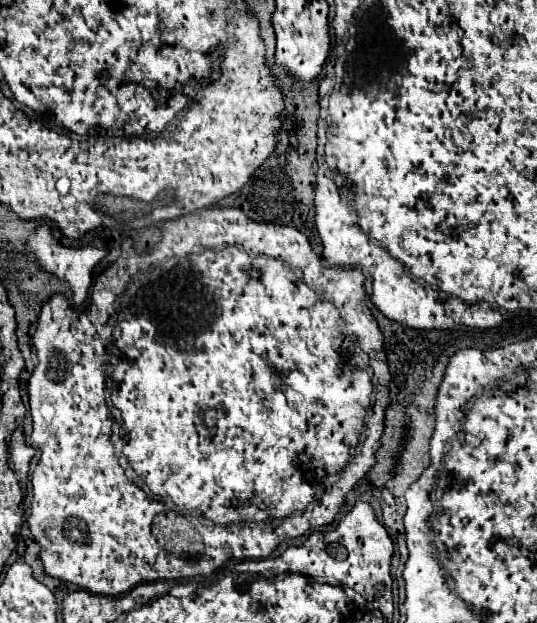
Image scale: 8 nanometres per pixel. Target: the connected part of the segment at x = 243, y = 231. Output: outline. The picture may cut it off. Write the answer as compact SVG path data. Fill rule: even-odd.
M206 208L206 210L200 210L200 212L192 212L192 214L189 214L189 215L186 215L186 216L183 216L183 217L181 217L181 218L180 218L180 219L178 219L178 220L175 220L175 221L168 221L168 222L164 222L164 223L160 223L160 229L161 229L161 232L162 232L162 226L164 226L164 224L166 224L166 228L164 228L164 236L166 236L166 240L164 240L164 244L166 244L166 242L172 242L172 246L174 246L174 244L176 244L176 254L166 254L166 250L162 250L162 246L160 246L160 248L156 248L156 252L154 252L154 254L150 254L150 262L142 262L142 266L140 266L140 270L138 270L138 274L136 274L136 276L134 276L134 270L132 270L132 274L128 274L128 272L122 272L122 270L126 270L126 268L122 268L122 264L124 264L124 260L122 260L122 258L126 258L126 256L124 256L124 254L122 254L122 256L120 256L120 258L118 258L118 260L116 260L116 262L114 262L114 264L110 264L110 266L108 266L108 267L107 267L107 268L106 268L106 270L104 270L104 272L102 272L102 274L98 274L98 276L97 276L97 277L96 277L96 279L95 279L95 282L94 282L94 283L93 283L93 287L92 287L92 298L90 298L90 300L88 300L88 304L84 304L84 306L72 306L72 304L68 304L68 300L66 300L66 296L64 296L64 294L52 294L52 296L50 296L50 298L48 298L48 300L46 300L46 302L44 302L44 306L42 306L42 310L40 310L40 316L38 316L38 328L36 328L36 334L34 334L34 338L32 338L32 342L34 342L34 348L36 348L36 350L38 350L38 358L40 358L40 362L38 362L38 366L36 366L36 370L34 370L34 374L32 374L32 378L30 378L30 382L28 382L28 396L30 396L30 412L32 412L32 418L34 418L34 432L32 432L32 444L34 444L34 446L36 446L36 448L38 448L38 450L40 450L40 464L36 464L36 468L34 468L34 472L32 472L32 492L34 492L34 498L32 498L32 504L30 504L30 508L32 508L32 514L30 514L30 520L28 520L28 524L30 524L30 530L32 530L32 534L34 534L34 538L36 538L36 542L38 542L38 544L40 544L40 548L42 548L42 552L40 552L40 558L42 558L42 564L44 564L44 570L46 570L46 574L50 574L50 576L54 576L54 578L60 578L60 580L66 580L66 582L72 582L72 584L76 584L76 586L80 586L80 588L84 588L84 590L88 590L88 592L92 592L92 594L100 594L100 596L118 596L118 594L124 594L124 592L128 592L128 590L132 590L132 588L134 588L134 586L138 586L138 584L144 584L144 582L158 582L158 580L178 580L178 578L192 578L192 576L210 576L210 574L212 574L212 572L214 572L214 570L216 570L216 568L220 568L220 566L222 566L222 564L224 564L224 562L226 562L226 560L230 560L230 558L238 558L238 560L256 560L256 558L266 558L266 556L270 556L270 554L272 554L272 552L274 552L274 550L276 550L276 548L278 548L278 544L280 544L280 542L282 542L282 540L286 540L286 538L296 538L296 536L302 536L302 534L304 534L304 532L308 532L308 530L316 530L316 528L320 528L320 526L326 526L326 524L332 524L332 522L334 522L334 518L336 518L336 514L338 514L338 512L340 512L340 508L342 508L342 506L344 506L344 504L346 504L346 494L348 494L348 492L350 492L350 490L352 490L352 486L354 486L354 484L356 484L356 482L358 482L358 480L360 480L360 478L362 478L362 476L364 476L364 474L366 474L366 472L368 472L368 470L370 470L370 468L372 468L372 466L370 466L370 460L374 460L374 452L376 452L376 450L378 450L378 440L380 440L380 436L382 436L382 430L384 430L384 412L386 412L386 408L388 408L388 404L390 404L390 396L388 396L388 394L390 394L390 390L388 390L388 384L390 384L390 378L392 378L392 376L390 376L390 370L388 370L388 362L386 362L386 352L384 352L384 336L382 336L382 332L380 332L380 328L378 328L378 324L376 324L376 320L374 320L374 316L372 316L372 312L370 312L370 310L368 310L368 306L366 306L366 290L364 290L364 282L366 282L366 278L364 278L364 274L362 274L362 272L360 272L360 270L352 270L352 268L348 268L348 270L336 270L336 268L326 268L326 266L322 266L322 262L320 262L320 258L318 258L318 256L316 256L316 254L314 254L314 252L312 252L312 248L310 248L310 242L308 242L308 238L306 238L306 236L304 236L304 234L302 234L302 232L298 232L298 230L296 230L296 228L290 228L290 226L274 226L274 224L262 224L262 222L254 222L254 220L250 220L250 218L246 218L246 216L244 216L244 214L242 214L242 210L238 210L238 208ZM292 268L294 268L294 270L296 270L296 268L298 268L298 270L302 270L302 276L304 276L304 280L302 280L302 278L298 278L298 276L296 276L296 272L294 272L294 270L292 270ZM342 318L344 318L344 320L346 320L346 322L348 322L348 326L350 326L350 330L352 330L352 334L354 334L354 338L356 338L356 340L358 340L358 342L360 342L360 346L362 346L362 350L364 350L364 352L366 352L366 354L368 354L368 358L370 358L370 366L376 366L376 372L374 372L374 380L376 380L376 382L378 382L378 390L382 390L382 400L378 400L378 402L376 402L376 406L372 406L372 410L370 410L370 412L368 412L368 416L366 416L366 406L370 406L370 404L372 404L372 396L374 396L374 384L372 384L372 374L370 374L370 370L368 370L368 368L360 368L360 366L348 366L348 360L350 360L350 354L348 354L348 350L350 350L350 348L352 348L352 346L354 346L354 342L352 342L352 338L350 338L350 336L348 336L348 332L346 332L346 330L344 330L344 328L342 328L342 326L344 326L344 320L342 320ZM113 340L114 340L114 348L116 348L116 350L118 350L118 354L120 354L120 358L118 358L118 360L116 360L116 362L112 362L112 364L110 364L110 368L108 368L108 376L110 376L110 380L112 380L112 382L110 382L110 402L112 402L112 414L114 414L114 418L116 418L116 422L118 422L118 426L120 426L120 434L124 434L124 442L122 442L122 444L124 444L124 446L122 446L122 454L124 454L124 456L126 456L126 458L128 458L128 466L130 466L130 468L132 468L132 470L134 470L134 472L136 472L136 474L138 474L138 478L142 478L142 476L144 476L144 482L146 482L146 486L148 486L148 488L150 488L150 492L152 492L152 494L154 494L154 496L158 496L158 498L162 498L162 500L166 500L166 498L170 498L170 500L172 500L172 502L174 502L174 506L176 506L176 510L178 510L178 512L184 512L184 514L200 514L200 516L204 516L204 518L208 518L208 520L212 520L212 522L214 522L214 524L212 524L212 522L210 522L210 524L206 524L206 522L204 522L204 520L202 520L202 518L194 518L194 516L192 516L192 518L188 518L188 516L182 516L182 514L178 514L178 512L174 512L174 510L170 510L170 508L168 508L168 506L166 506L166 504L164 504L164 502L162 502L162 500L156 500L156 498L150 498L150 496L146 496L146 494L144 494L144 492L142 492L142 490L140 490L140 488L138 488L138 486L136 486L136 484L132 484L132 482L130 482L130 480L128 480L128 478L126 478L126 474L124 474L124 470L122 470L122 468L120 468L120 466L118 466L118 460L116 460L116 456L114 456L114 448L112 448L112 442L111 442L111 434L112 434L112 426L113 426L113 423L114 423L114 421L113 421L113 419L112 419L112 418L111 418L111 417L110 417L110 414L108 414L108 406L106 406L106 396L104 396L104 384L106 384L106 364L108 364L108 360L109 360L109 358L111 358L111 357L112 357L112 355L111 355L111 353L110 353L110 351L111 351L111 349L112 349L112 348L113 348L113 345L110 345L110 344L112 344L112 343L113 343ZM364 416L366 416L366 420L370 420L370 426L368 426L368 428L366 428L366 432L364 432L364 434L366 434L366 438L364 438L364 442L362 442L362 446L360 446L360 452L358 452L358 458L354 458L354 460L352 460L352 462L350 462L350 464L348 464L348 460L350 460L350 458L352 458L352 456L354 456L354 452L356 452L356 446L358 446L358 438L360 438L360 434L362 434L362 426L364 426ZM326 478L328 478L328 488L326 488L326 492L324 492L324 500L322 500L322 502L320 502L320 504L316 504L316 506L314 506L314 508L312 508L312 510L306 510L306 508L308 508L308 504L312 504L312 502L316 502L316 498L318 498L318 496L320 496L320 490L322 490L322 484L324 484L324 480L326 480ZM278 518L286 518L286 522L280 522L280 524L278 524L278 526L266 526L266 528L260 528L260 526L256 526L256 528L254 528L254 526L246 526L246 524L268 524L268 522L272 522L272 520L278 520Z

